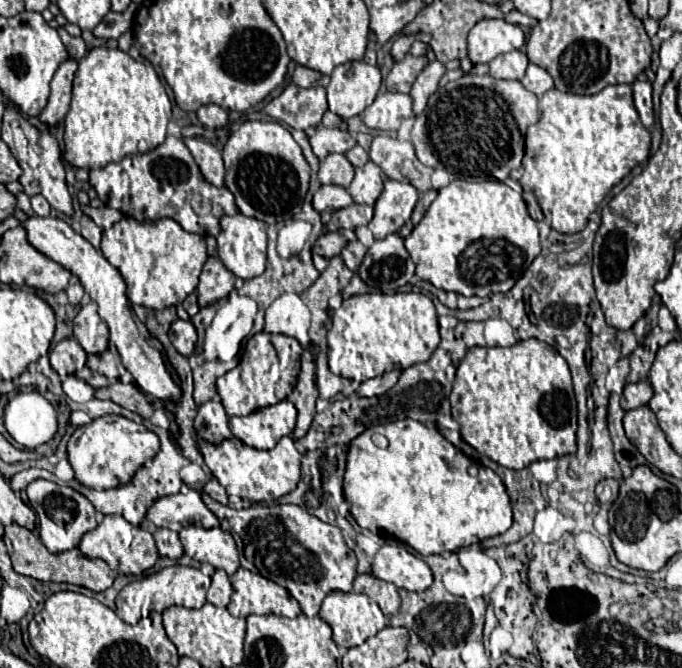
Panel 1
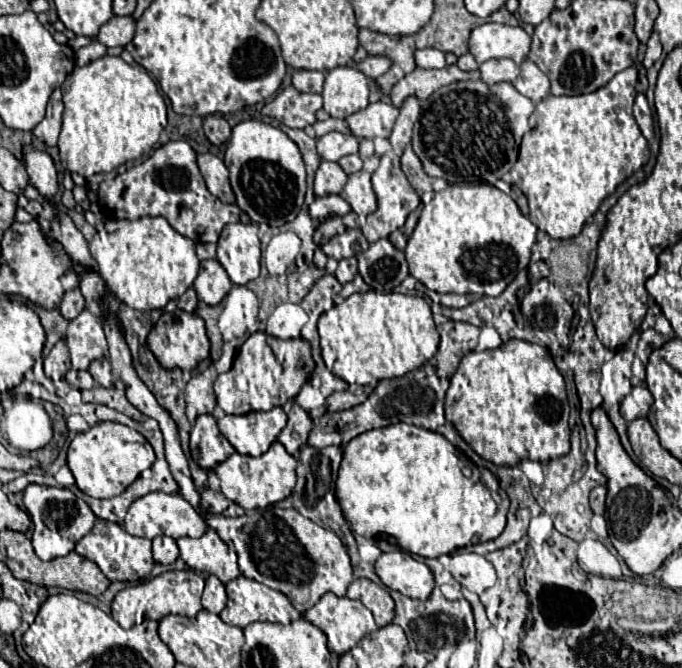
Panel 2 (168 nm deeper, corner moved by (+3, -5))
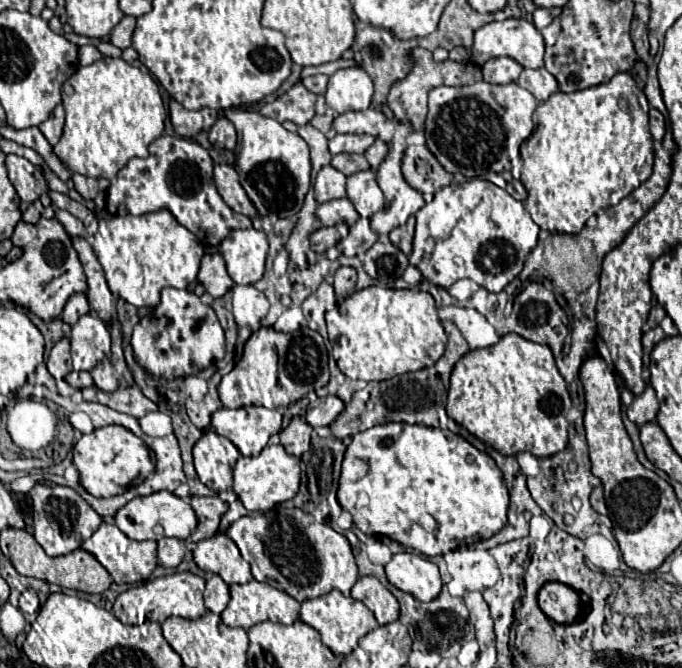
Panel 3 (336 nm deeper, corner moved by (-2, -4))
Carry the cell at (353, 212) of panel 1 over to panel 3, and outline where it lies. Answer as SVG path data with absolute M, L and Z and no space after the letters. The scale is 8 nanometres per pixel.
M338 223L332 227L321 227L315 233L311 233L311 249L315 253L325 253L329 247L336 246L349 233L349 226L346 223Z

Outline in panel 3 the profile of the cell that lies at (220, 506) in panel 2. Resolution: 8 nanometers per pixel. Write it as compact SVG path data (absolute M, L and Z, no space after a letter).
M215 495L215 497L191 497L189 505L197 515L197 527L187 539L187 543L197 543L207 537L213 537L219 529L221 515L227 511L227 503Z

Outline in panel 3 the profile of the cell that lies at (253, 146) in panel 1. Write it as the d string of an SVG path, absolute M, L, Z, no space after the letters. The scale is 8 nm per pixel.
M225 109L223 115L235 125L239 137L237 169L243 189L263 217L291 217L305 199L311 185L311 161L309 145L297 135L289 133L279 121L263 117L257 111Z

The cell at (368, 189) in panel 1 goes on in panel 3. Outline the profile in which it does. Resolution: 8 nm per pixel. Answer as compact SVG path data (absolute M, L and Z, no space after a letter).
M371 169L353 173L351 177L347 177L347 197L363 218L370 218L373 213L377 213L385 205L385 197Z

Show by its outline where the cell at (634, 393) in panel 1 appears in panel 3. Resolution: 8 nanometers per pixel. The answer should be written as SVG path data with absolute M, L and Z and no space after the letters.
M649 385L649 387L645 389L645 393L637 395L635 401L627 407L627 417L629 417L629 421L633 421L637 427L641 427L641 425L645 425L645 423L655 421L657 411L659 411L659 401L657 401L657 397L655 397L653 387Z

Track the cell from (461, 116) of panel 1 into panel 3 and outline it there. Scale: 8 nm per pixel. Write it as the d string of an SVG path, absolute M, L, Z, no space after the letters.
M477 81L463 87L435 87L429 93L429 115L425 123L427 149L449 171L467 179L487 171L509 171L519 145L533 133L533 111L537 99L517 83L491 85Z

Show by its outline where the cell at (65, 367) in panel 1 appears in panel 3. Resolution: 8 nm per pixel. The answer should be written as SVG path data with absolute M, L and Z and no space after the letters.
M61 339L55 343L55 347L49 352L47 357L47 369L57 381L57 389L61 395L73 395L73 387L65 383L65 375L71 371L71 353L69 353L69 341Z

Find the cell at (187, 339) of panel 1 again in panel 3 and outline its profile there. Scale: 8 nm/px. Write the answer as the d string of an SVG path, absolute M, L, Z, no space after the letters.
M163 289L161 303L135 325L131 335L133 357L153 377L167 381L197 375L226 353L225 333L215 311L187 289Z

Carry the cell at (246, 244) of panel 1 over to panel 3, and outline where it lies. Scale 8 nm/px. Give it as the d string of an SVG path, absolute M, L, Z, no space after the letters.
M237 229L221 243L227 271L237 285L253 285L265 273L269 253L267 235L257 229Z

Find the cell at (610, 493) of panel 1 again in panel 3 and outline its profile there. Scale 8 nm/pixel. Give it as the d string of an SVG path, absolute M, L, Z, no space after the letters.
M601 487L593 489L593 493L591 493L591 507L597 513L607 513L607 507L605 507L605 501L603 501L603 489Z

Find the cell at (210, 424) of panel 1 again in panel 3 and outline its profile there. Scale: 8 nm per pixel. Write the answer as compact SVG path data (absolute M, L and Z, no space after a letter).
M207 429L193 449L199 481L217 493L231 491L233 465L237 463L239 455L239 449L227 437L221 437L213 429Z

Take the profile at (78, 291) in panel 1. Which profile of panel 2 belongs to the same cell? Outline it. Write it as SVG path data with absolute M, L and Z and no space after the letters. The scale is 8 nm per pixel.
M74 288L74 290L68 290L60 302L60 312L64 318L68 320L74 320L82 310L84 310L84 298L82 298L82 292L80 288Z

